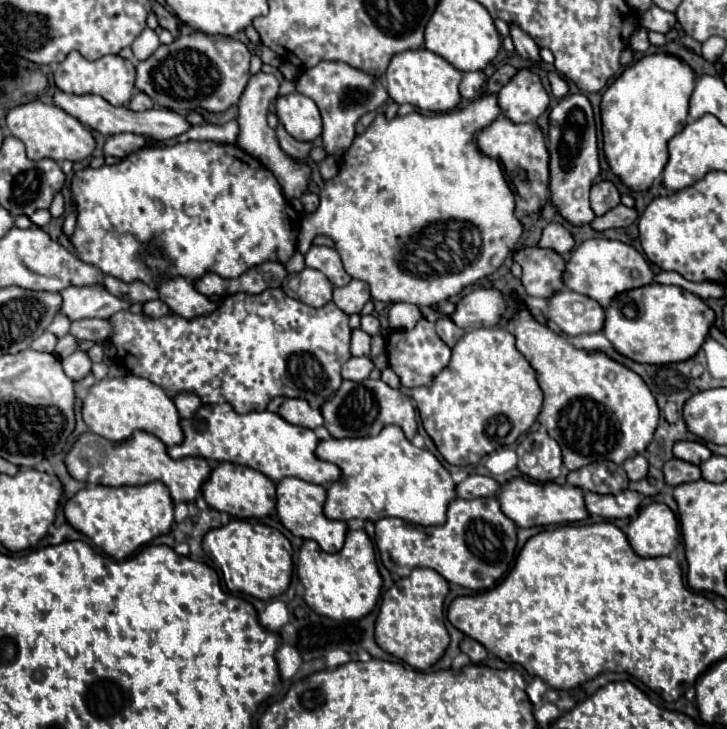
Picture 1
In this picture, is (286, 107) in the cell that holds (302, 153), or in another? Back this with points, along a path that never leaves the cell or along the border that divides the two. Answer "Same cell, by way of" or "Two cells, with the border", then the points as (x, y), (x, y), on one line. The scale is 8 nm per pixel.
Two cells, with the border (280, 124), (282, 124), (282, 126), (285, 128), (285, 131), (287, 131), (287, 133), (289, 133), (291, 137), (297, 139), (297, 141), (311, 142)

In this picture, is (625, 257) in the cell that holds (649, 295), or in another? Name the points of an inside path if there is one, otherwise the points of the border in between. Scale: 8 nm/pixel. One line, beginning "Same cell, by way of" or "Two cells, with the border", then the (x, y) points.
Two cells, with the border (605, 308), (607, 308), (612, 303), (612, 300), (617, 295), (620, 295), (625, 291), (632, 291), (636, 288), (645, 287), (645, 285), (656, 284)

